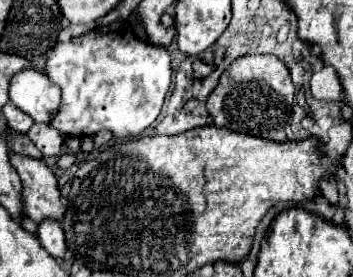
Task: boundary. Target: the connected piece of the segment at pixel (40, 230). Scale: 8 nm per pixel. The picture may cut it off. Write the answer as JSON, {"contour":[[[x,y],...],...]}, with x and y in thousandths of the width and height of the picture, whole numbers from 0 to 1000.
{"contour":[[[122,794],[105,816],[105,859],[144,924],[178,931],[178,917],[184,917],[184,852],[178,852],[173,809],[161,794]]]}

